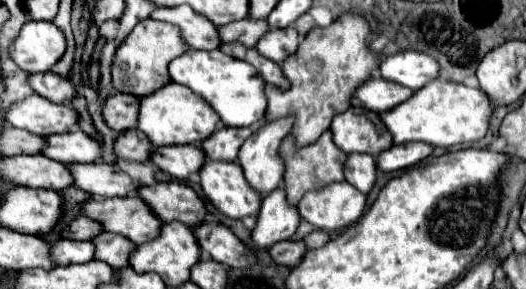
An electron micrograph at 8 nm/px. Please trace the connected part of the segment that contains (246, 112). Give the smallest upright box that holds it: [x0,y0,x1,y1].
[169,50,265,126]

